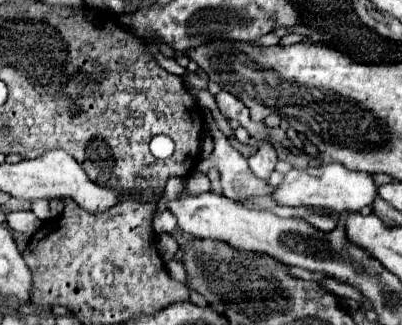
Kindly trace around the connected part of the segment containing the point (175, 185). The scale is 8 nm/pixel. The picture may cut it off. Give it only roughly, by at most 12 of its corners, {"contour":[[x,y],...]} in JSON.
{"contour":[[171,177],[157,204],[156,215],[165,211],[167,204],[177,198],[185,181]]}

